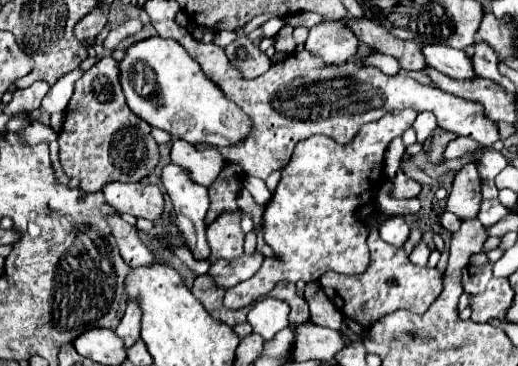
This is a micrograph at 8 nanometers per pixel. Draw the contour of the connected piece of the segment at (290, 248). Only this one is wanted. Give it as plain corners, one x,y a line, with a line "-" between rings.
396,109
392,113
386,113
380,121
372,121
368,125
360,127
360,133
352,139
348,145
340,145
324,135
312,135
304,141
300,141
292,153
292,159
282,169
282,179
272,195
272,199
266,205
264,211
264,241
272,247
274,257
264,257
260,269
254,277
238,283
236,287
228,289
224,293
224,307
226,309
242,309
246,305
256,303
258,299
266,297
270,289
274,289
280,281
316,281
326,271
338,271
338,273
362,273
368,267
370,251
366,245
370,225
360,215
362,209
372,209
376,213
376,225
390,219
392,215
384,215
376,209
376,193
380,185
386,181
384,177
384,153
394,137
400,137
416,119
416,109

